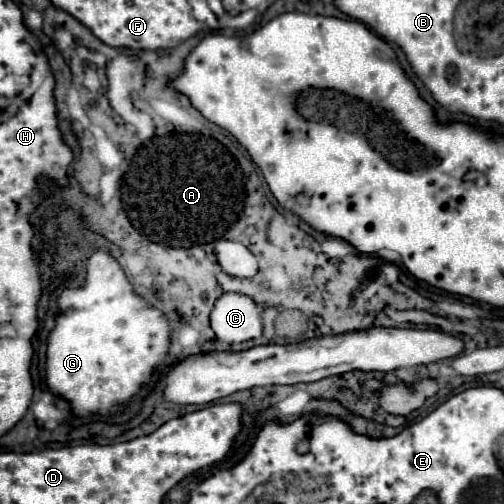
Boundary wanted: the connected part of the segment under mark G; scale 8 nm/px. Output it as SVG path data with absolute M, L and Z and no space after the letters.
M95 249L87 259L85 283L77 289L63 289L57 297L57 321L47 335L47 387L53 395L69 403L75 417L113 415L119 413L141 387L151 383L155 367L167 357L171 327L161 309L135 293L131 281L125 277L121 265L105 249Z

